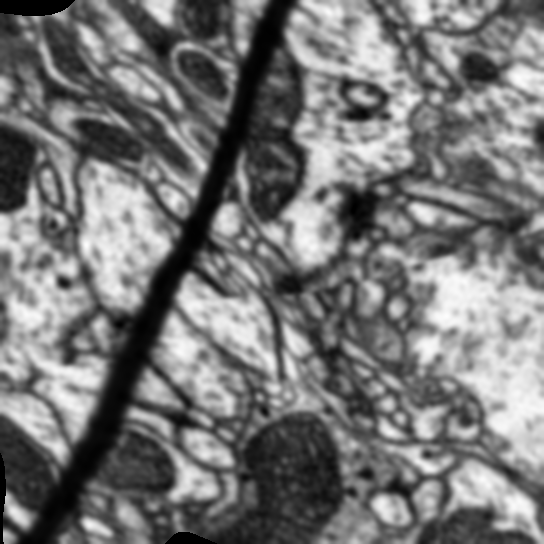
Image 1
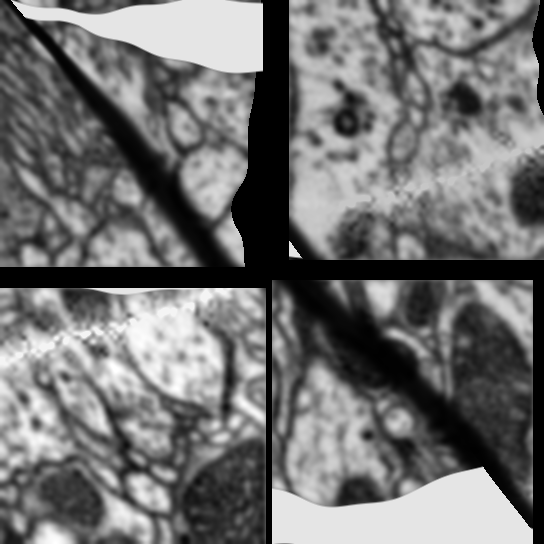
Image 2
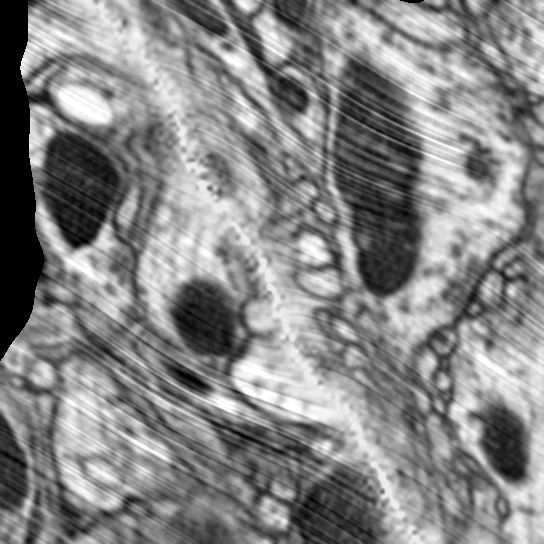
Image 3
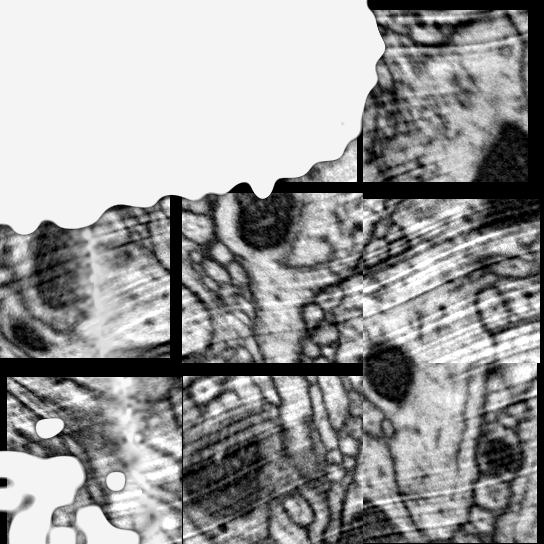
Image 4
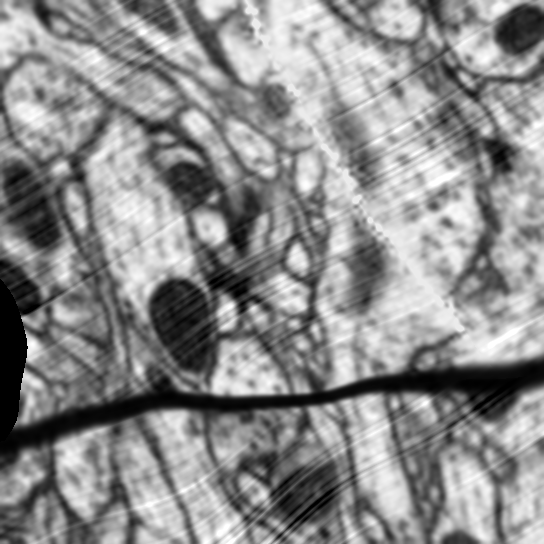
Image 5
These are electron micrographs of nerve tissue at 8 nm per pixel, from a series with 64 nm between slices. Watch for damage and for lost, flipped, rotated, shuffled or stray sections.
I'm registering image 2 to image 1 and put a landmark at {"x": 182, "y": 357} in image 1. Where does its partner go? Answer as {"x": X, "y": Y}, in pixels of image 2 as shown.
{"x": 127, "y": 405}

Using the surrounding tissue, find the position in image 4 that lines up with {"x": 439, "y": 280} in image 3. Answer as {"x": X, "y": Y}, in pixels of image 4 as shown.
{"x": 323, "y": 245}

